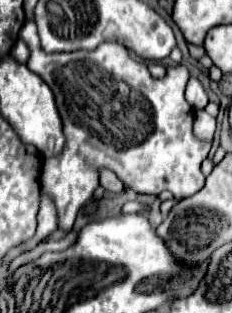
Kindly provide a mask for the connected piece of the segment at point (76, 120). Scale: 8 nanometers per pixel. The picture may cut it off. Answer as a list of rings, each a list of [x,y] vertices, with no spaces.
[[[27,21],[19,33],[25,43],[31,43],[27,67],[35,71],[55,93],[59,113],[63,117],[63,129],[67,137],[65,151],[59,157],[45,161],[41,173],[43,189],[53,197],[59,213],[59,229],[71,231],[79,209],[91,199],[93,191],[99,187],[99,169],[111,169],[125,183],[139,193],[159,195],[169,189],[173,197],[185,199],[195,195],[205,185],[205,175],[201,173],[201,163],[207,159],[211,141],[203,141],[193,133],[193,107],[185,99],[185,89],[189,81],[189,71],[182,65],[167,68],[163,79],[153,79],[145,63],[135,61],[127,49],[119,43],[103,43],[95,51],[73,51],[73,53],[45,53],[37,37],[37,25]]]

